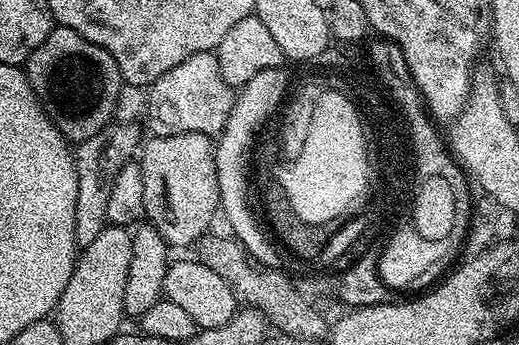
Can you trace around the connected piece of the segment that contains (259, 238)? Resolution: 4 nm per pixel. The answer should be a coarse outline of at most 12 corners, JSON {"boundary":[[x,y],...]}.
{"boundary":[[286,68],[255,75],[218,134],[220,212],[250,258],[279,255],[251,209],[247,165],[257,131],[288,94]]}

